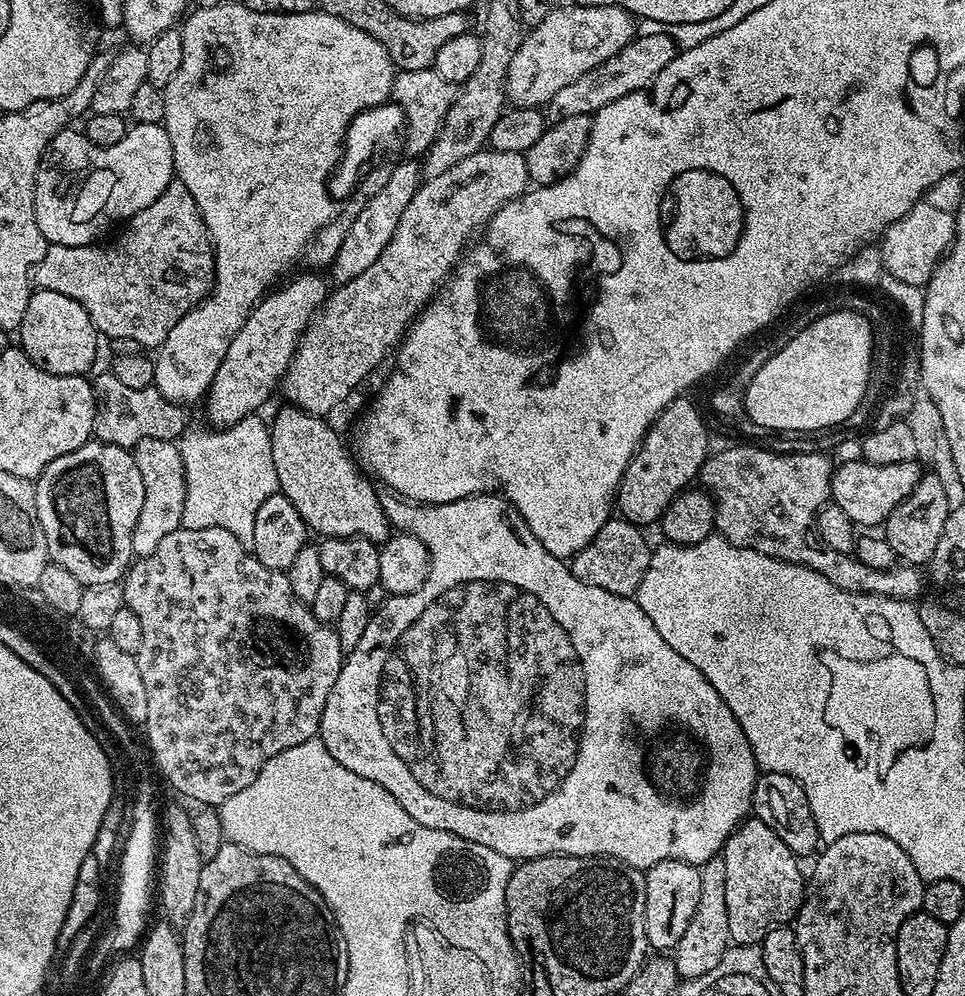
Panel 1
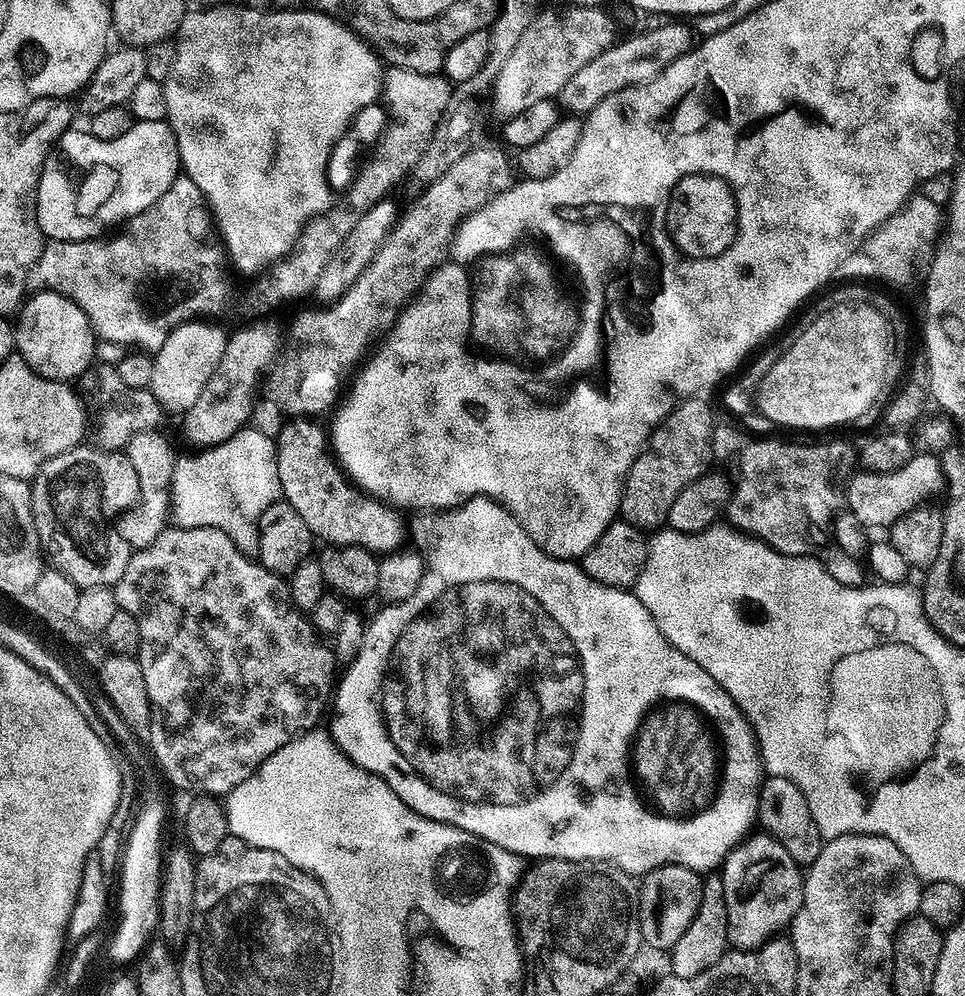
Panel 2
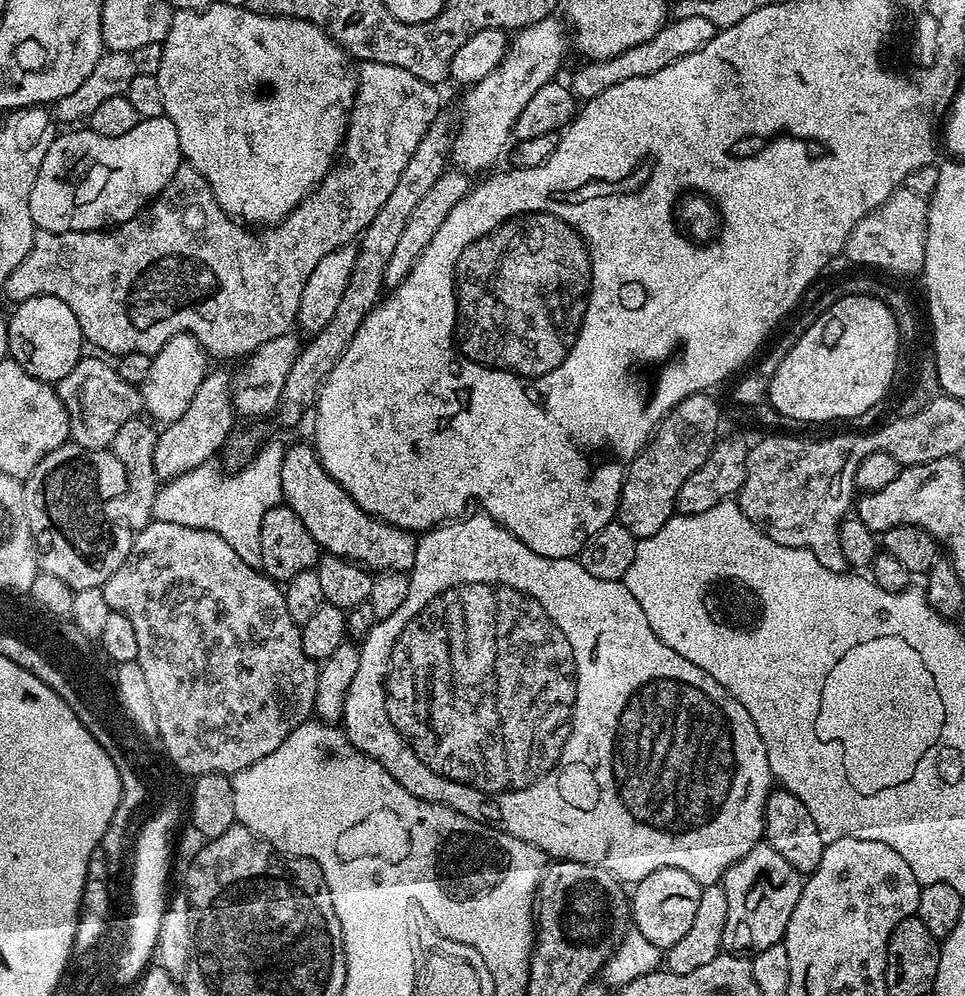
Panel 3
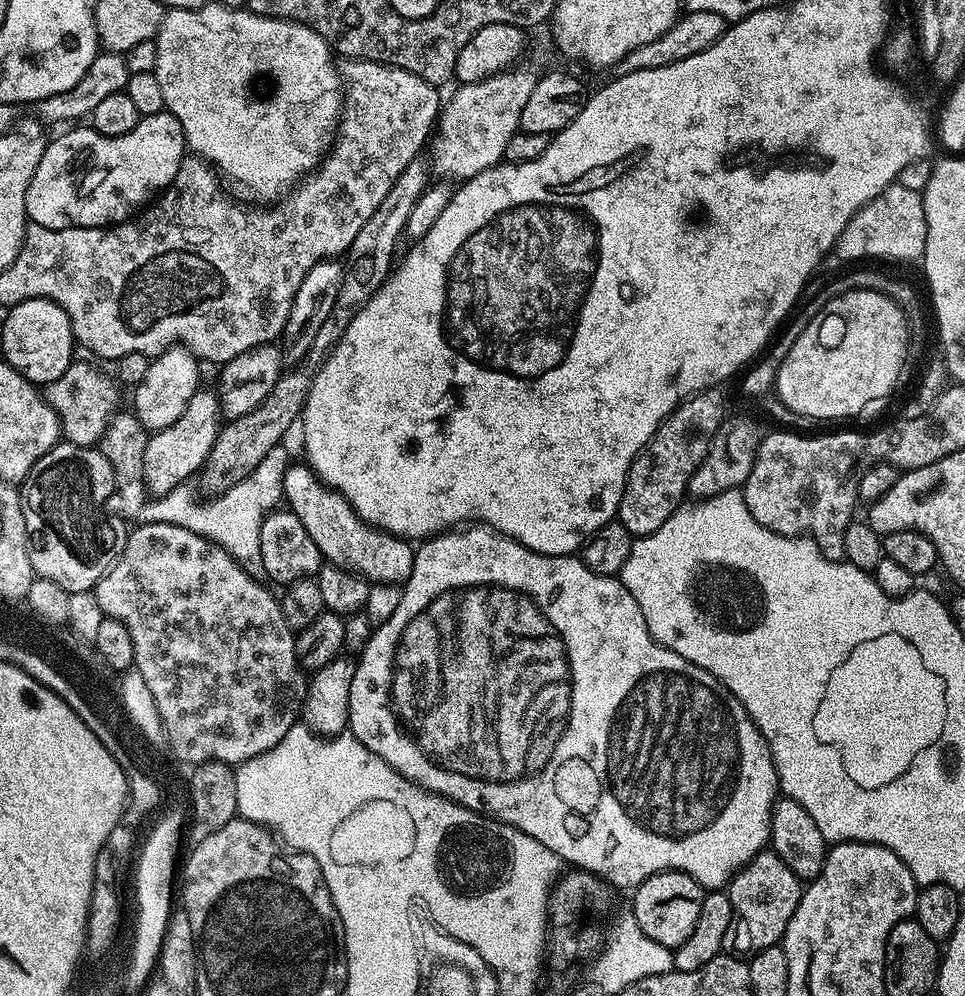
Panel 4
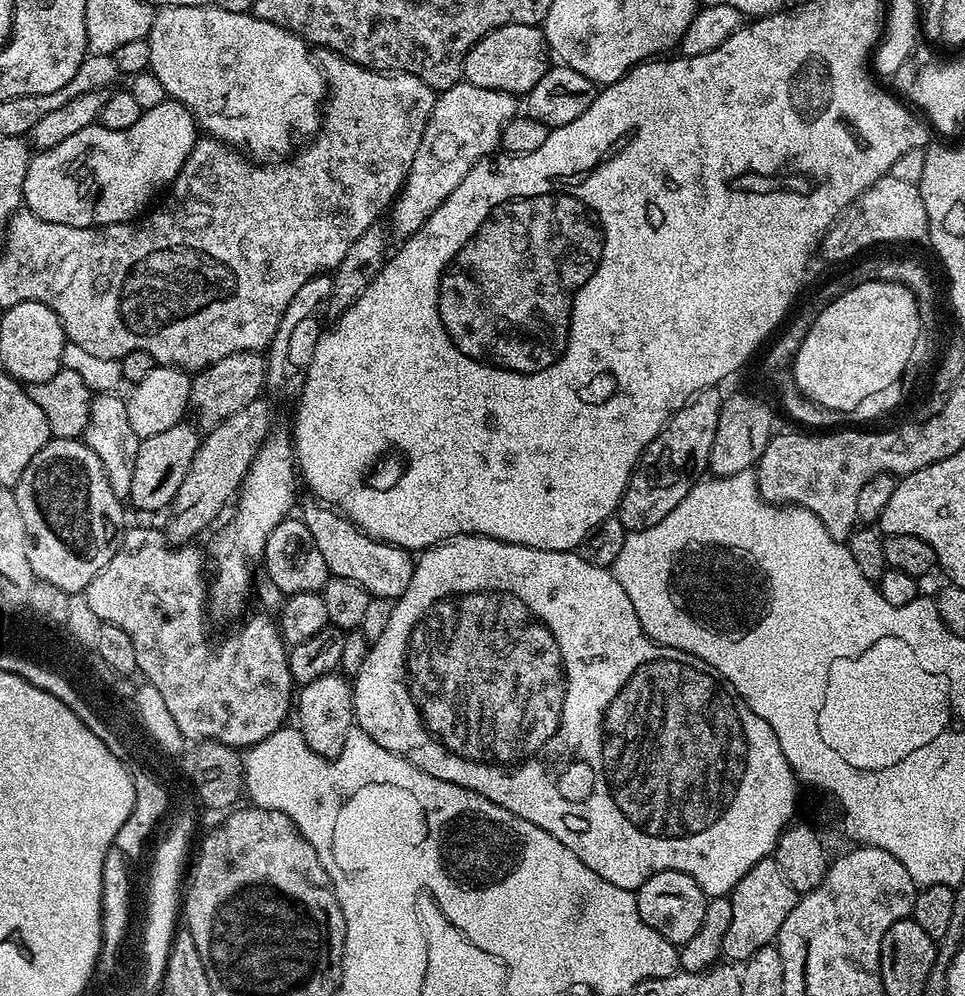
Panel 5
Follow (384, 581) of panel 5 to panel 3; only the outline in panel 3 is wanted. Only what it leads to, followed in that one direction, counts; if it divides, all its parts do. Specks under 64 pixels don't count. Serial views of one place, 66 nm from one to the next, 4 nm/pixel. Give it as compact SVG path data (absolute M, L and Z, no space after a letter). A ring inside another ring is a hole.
M311 443L289 447L282 462L282 500L302 518L302 526L310 530L310 538L327 555L341 556L363 564L373 573L411 573L414 566L417 537L404 528L396 528L372 516L323 468Z

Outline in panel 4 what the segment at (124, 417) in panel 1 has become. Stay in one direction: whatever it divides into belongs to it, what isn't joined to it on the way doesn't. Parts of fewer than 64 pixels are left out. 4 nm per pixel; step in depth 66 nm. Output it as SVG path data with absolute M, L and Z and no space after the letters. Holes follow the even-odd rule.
M73 362L66 370L66 374L62 374L62 378L54 378L54 382L50 382L43 389L44 400L54 410L60 423L63 439L67 443L77 444L83 448L99 445L109 416L113 415L118 408L116 405L117 385L113 377L108 376L102 376L90 364Z

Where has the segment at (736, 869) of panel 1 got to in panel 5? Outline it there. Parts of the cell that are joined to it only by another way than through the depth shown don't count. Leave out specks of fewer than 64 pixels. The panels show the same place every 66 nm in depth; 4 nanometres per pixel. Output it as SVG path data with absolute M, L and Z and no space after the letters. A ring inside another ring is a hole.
M769 858L759 860L757 864L750 866L750 870L746 870L738 886L732 888L730 899L732 917L730 930L726 930L726 942L722 942L722 953L729 961L743 962L775 941L782 930L782 922L786 922L790 910L794 910L798 893L794 890L794 886L790 886L790 882L786 882L782 866L778 866L775 858Z

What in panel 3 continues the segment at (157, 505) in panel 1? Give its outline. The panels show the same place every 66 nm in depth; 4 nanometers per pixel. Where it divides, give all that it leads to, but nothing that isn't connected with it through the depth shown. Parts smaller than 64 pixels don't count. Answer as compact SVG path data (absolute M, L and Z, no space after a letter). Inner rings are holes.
M137 418L130 422L122 422L118 426L118 432L114 434L110 450L124 467L126 488L121 496L116 496L104 503L102 516L109 525L127 530L139 530L145 528L152 520L152 503L158 489L156 471L154 470L154 446L158 432L155 427L152 429L151 426L153 427L147 419Z

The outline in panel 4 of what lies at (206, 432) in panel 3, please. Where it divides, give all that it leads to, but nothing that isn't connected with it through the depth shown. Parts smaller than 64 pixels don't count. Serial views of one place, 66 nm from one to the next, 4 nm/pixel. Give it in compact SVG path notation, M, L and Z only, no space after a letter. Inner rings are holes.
M198 390L190 398L186 410L182 410L178 417L178 422L170 422L170 426L149 435L144 455L144 490L149 497L170 494L170 490L181 487L188 482L184 480L190 479L191 476L193 479L204 467L216 441L216 434L222 427L217 395L213 391L204 391Z

